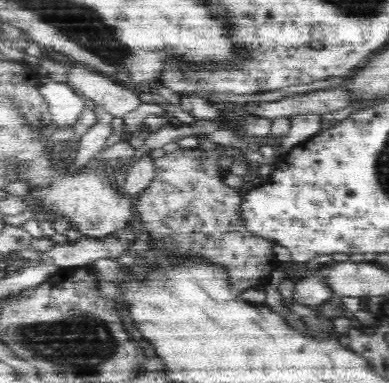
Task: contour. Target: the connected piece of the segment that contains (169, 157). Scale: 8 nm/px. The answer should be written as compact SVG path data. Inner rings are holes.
M179 147L178 150L157 158L154 164L156 172L152 182L144 192L136 196L140 218L146 223L148 230L152 229L150 236L157 242L157 246L167 246L176 253L198 253L212 261L224 263L232 274L232 280L236 280L240 288L268 284L272 270L279 264L273 252L275 243L248 229L243 212L245 196L242 196L240 190L226 184L229 172L222 164L222 154L215 150L202 150L199 147Z

